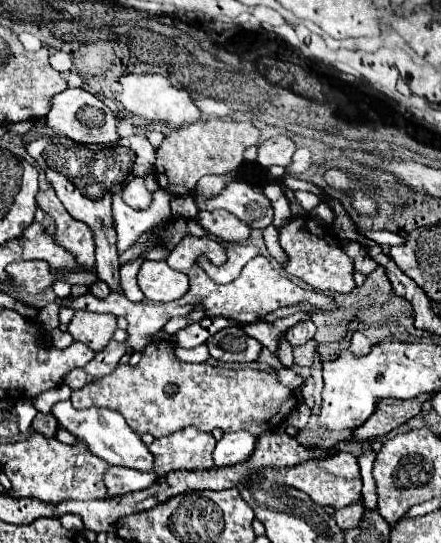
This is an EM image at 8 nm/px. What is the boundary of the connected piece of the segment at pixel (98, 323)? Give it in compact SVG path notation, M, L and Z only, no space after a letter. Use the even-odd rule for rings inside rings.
M76 310L72 322L68 324L68 332L74 340L84 342L90 350L100 352L112 340L116 330L116 316L114 314L98 314L88 310Z

